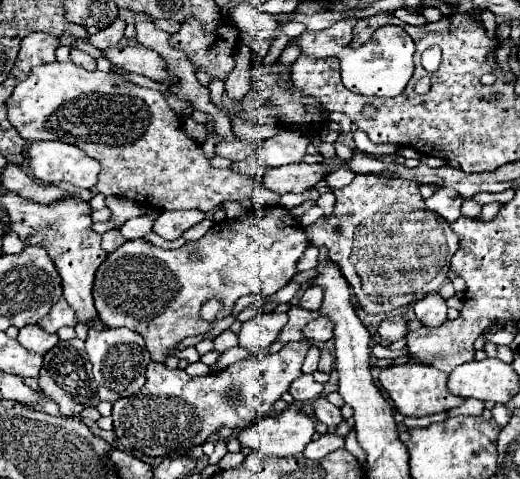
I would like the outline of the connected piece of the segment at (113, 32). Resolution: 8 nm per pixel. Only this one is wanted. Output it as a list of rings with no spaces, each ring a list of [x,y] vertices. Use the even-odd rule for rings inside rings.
[[[116,19],[110,27],[98,31],[96,35],[90,35],[88,39],[84,39],[84,43],[90,43],[94,45],[96,49],[108,49],[108,47],[114,47],[120,43],[120,39],[124,37],[124,29],[126,29],[126,21],[124,19]]]

